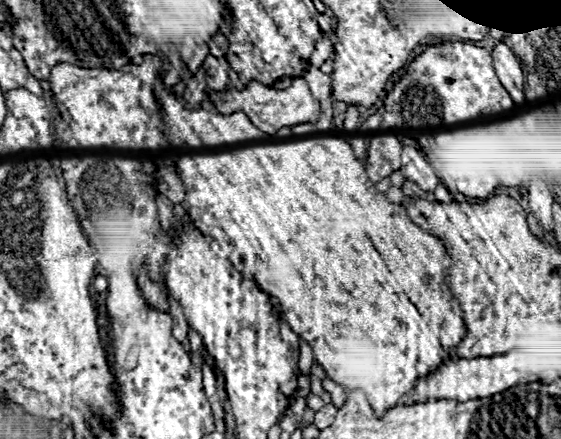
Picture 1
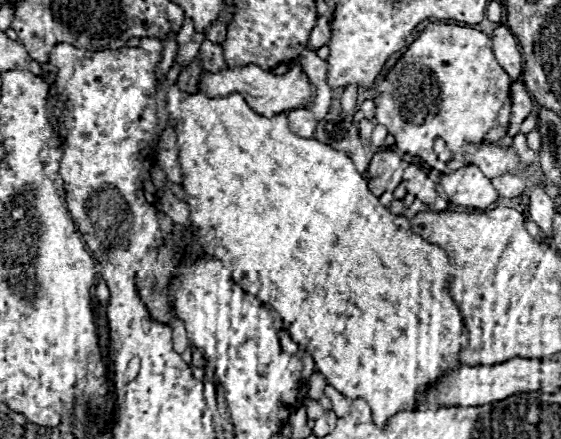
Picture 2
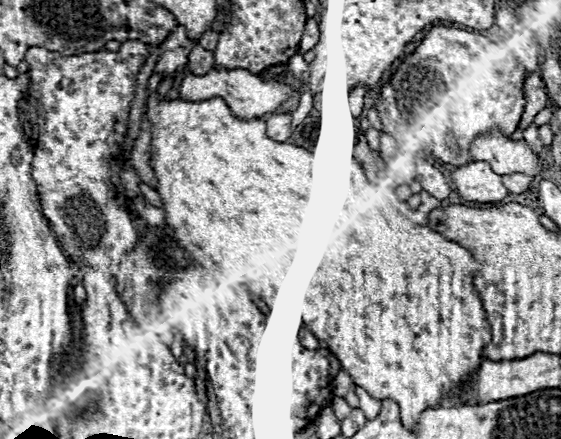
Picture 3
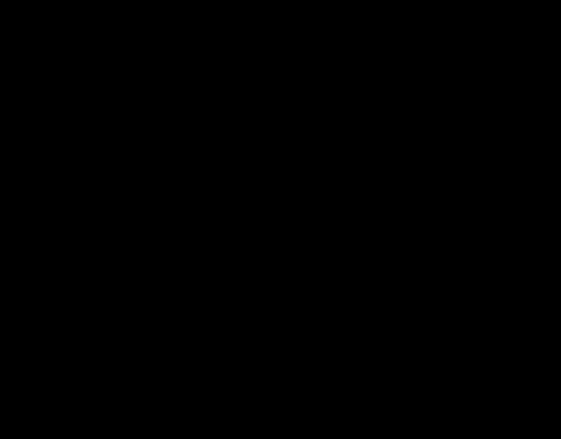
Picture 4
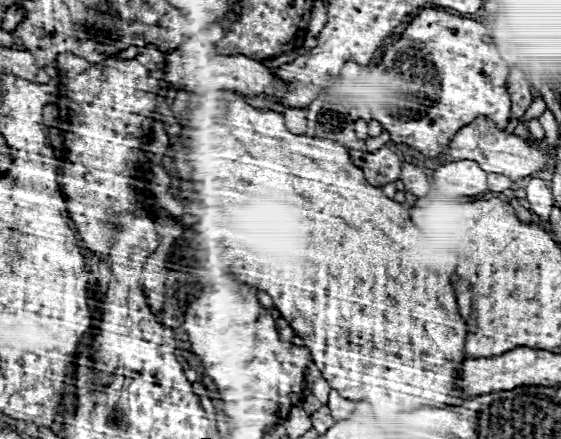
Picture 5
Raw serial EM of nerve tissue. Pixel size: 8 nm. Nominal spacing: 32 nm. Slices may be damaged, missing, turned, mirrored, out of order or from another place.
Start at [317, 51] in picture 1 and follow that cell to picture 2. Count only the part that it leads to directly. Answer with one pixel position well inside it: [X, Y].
[320, 36]

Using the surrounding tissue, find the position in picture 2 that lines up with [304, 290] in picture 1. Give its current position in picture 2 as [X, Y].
[306, 302]

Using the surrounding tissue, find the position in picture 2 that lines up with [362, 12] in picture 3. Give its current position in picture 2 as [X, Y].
[359, 7]

